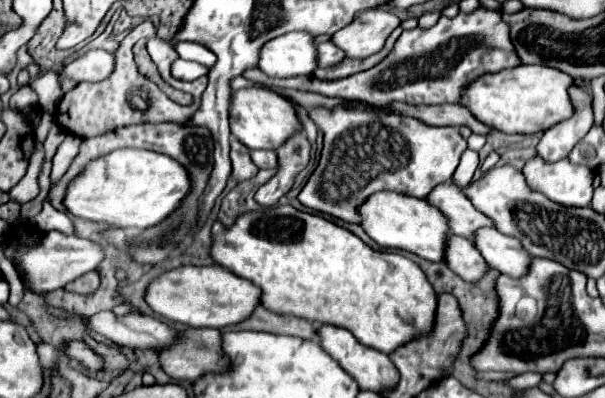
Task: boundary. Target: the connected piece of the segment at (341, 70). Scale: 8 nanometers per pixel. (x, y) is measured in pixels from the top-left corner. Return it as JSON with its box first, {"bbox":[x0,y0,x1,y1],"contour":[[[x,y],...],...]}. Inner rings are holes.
{"bbox":[314,27,402,81],"contour":[[[402,27],[394,29],[394,33],[390,33],[390,37],[386,39],[386,45],[382,51],[366,57],[366,59],[342,59],[338,65],[334,67],[328,67],[328,69],[316,69],[314,71],[314,77],[318,79],[326,79],[326,81],[334,81],[334,79],[342,79],[342,77],[348,77],[348,75],[354,75],[354,73],[360,73],[360,71],[366,71],[370,69],[372,65],[380,63],[382,57],[386,57],[386,53],[392,51],[394,47],[394,41],[398,39],[398,35],[402,33]]]}

